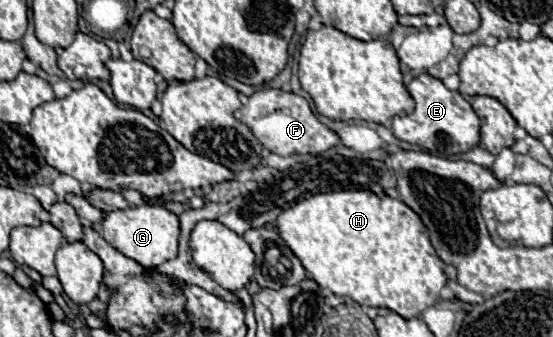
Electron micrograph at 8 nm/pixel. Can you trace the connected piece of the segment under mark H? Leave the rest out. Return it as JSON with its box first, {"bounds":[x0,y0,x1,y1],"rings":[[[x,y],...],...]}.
{"bounds":[276,190,448,318],"rings":[[[372,190],[314,194],[284,210],[276,228],[312,280],[362,306],[390,308],[402,318],[416,318],[438,300],[448,280],[420,216],[402,200],[380,198]]]}

